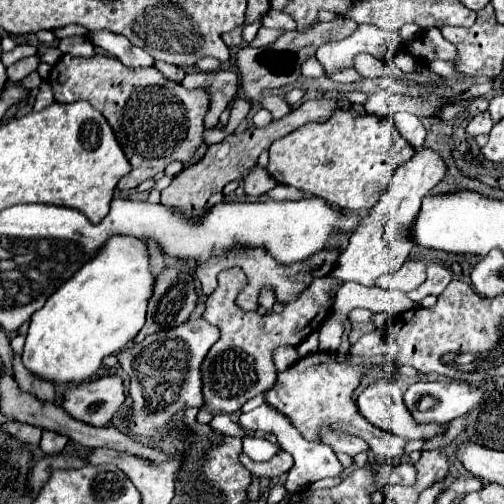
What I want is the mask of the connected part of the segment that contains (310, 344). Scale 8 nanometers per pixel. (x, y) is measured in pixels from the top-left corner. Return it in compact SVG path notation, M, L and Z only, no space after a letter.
M315 332L297 346L299 356L307 356L307 354L313 354L313 352L317 352L317 350L319 350L319 342L317 342L317 334L315 334Z

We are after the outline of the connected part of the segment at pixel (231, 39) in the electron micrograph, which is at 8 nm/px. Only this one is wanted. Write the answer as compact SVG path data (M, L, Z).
M233 28L233 30L225 32L221 38L223 38L223 42L225 42L227 46L243 46L243 44L245 44L243 38L241 38L241 28Z

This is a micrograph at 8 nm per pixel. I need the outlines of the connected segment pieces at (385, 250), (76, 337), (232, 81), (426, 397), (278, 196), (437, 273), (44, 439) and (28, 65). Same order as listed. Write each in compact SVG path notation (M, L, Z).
M421 148L415 156L399 166L393 174L391 184L381 194L371 212L361 220L361 226L351 234L347 250L339 256L331 276L341 282L359 282L363 286L375 286L375 280L387 272L397 272L407 260L413 240L409 238L409 226L417 218L421 200L431 192L431 188L445 176L445 164L437 152Z
M113 236L61 290L57 290L41 310L31 316L23 364L37 376L81 384L95 376L103 358L119 354L145 324L147 304L153 296L155 276L149 268L149 246L139 238Z
M217 70L217 72L187 72L183 82L185 88L205 88L211 96L211 106L205 116L205 128L215 128L221 112L237 94L239 78L233 70Z
M417 380L413 382L405 392L405 404L413 418L419 424L449 424L451 420L469 414L479 406L483 398L483 390L475 384L461 384L461 382L429 382L429 380Z
M277 184L273 190L267 192L267 196L271 200L301 200L301 198L311 198L311 194L301 194L301 190L293 188L293 186L285 186L285 184Z
M429 262L427 264L427 280L421 286L417 286L417 290L409 292L407 296L411 300L415 300L415 302L425 298L425 296L429 296L429 294L437 296L437 294L441 294L447 288L447 284L451 280L453 280L453 276L451 276L451 272L445 266L439 266L437 262Z
M43 430L43 436L41 436L39 446L41 446L41 450L47 456L51 456L51 454L59 454L65 448L67 440L69 438L65 438L63 434L57 434L57 432L51 432L51 430Z
M37 56L23 58L23 60L7 66L7 78L9 78L11 82L19 82L19 80L25 78L27 74L35 72L35 70L37 70L37 64L39 64L39 58L37 58Z

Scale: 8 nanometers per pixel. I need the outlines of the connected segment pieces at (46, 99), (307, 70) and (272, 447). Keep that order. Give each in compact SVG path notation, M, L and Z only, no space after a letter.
M43 80L43 84L39 86L39 92L37 92L37 100L35 100L35 110L43 110L47 108L49 104L53 104L53 90L51 86L47 84L47 80Z
M313 56L313 58L307 58L305 60L305 66L301 68L303 72L303 76L309 76L309 78L319 78L319 76L323 76L323 72L325 72L325 68L319 64L319 60Z
M245 436L243 438L243 452L257 462L271 460L275 454L281 452L279 444L273 444L269 440L255 440L255 436Z

